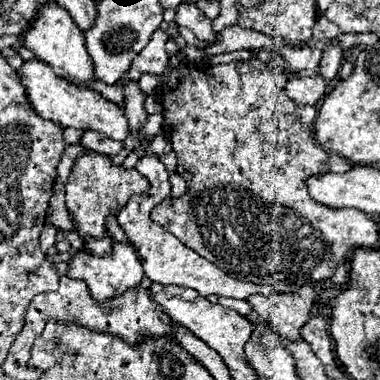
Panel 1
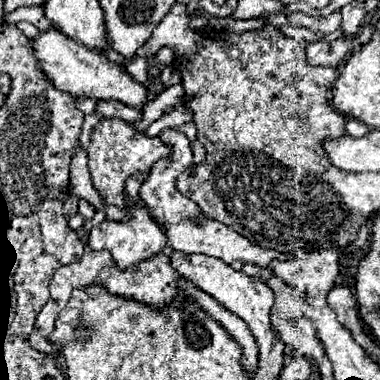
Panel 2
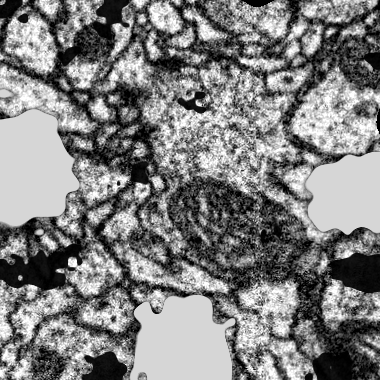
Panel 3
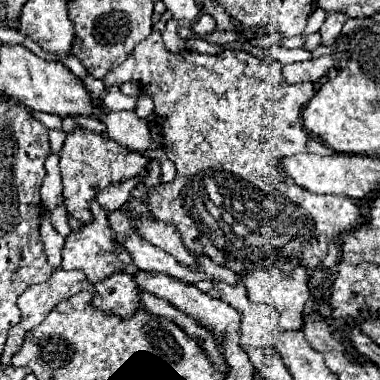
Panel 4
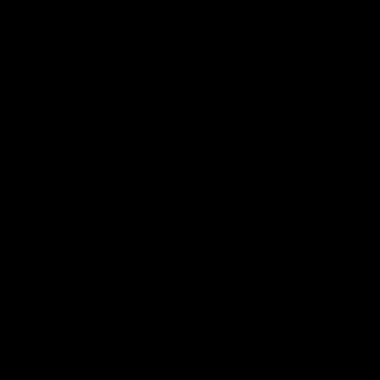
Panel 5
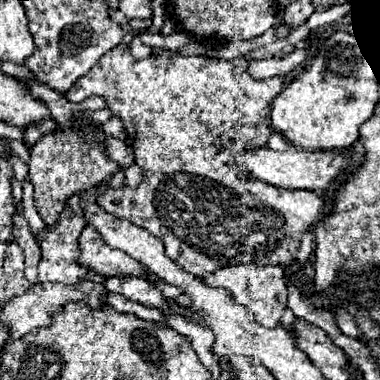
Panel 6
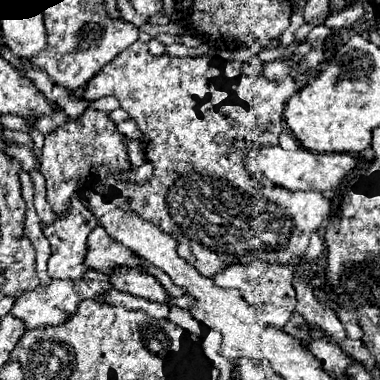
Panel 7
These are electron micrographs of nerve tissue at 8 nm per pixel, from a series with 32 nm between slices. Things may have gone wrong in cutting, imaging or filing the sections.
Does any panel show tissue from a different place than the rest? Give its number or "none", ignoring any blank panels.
none

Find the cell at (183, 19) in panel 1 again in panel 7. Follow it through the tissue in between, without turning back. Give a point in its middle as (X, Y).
(147, 2)

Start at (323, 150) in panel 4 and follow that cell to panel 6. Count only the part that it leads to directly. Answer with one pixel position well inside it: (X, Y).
(277, 141)

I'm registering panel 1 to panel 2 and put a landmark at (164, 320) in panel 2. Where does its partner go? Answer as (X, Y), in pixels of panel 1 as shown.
(139, 351)

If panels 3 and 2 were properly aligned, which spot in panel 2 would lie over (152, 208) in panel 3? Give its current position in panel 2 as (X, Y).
(190, 176)

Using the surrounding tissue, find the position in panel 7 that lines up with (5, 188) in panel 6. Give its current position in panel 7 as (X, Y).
(18, 183)

